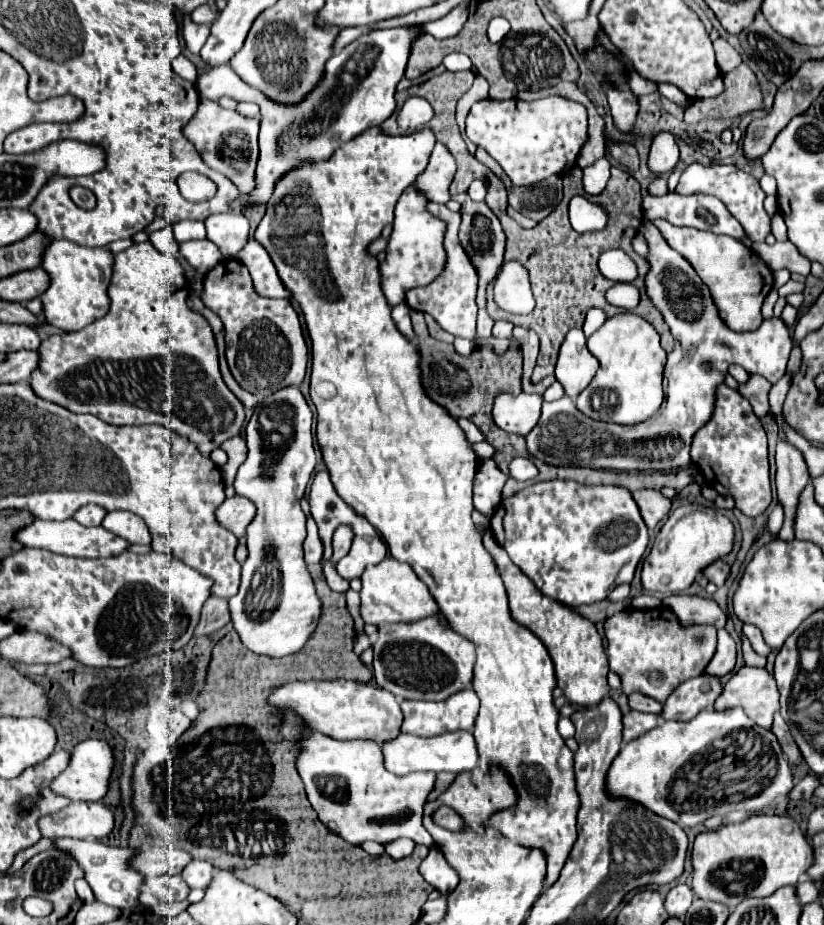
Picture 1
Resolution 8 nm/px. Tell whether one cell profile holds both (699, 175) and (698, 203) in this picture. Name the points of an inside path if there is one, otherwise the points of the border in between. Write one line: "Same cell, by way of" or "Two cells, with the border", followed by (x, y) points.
Two cells, with the border (674, 192), (682, 197), (693, 194), (715, 196), (739, 221), (739, 224), (743, 226), (748, 236), (747, 240)

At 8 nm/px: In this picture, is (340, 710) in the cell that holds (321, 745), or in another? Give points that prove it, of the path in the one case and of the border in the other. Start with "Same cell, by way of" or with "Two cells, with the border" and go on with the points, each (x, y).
Two cells, with the border (311, 732), (321, 732), (321, 734), (326, 734), (327, 736), (334, 738), (335, 740), (373, 741), (377, 742), (377, 744), (380, 745)

